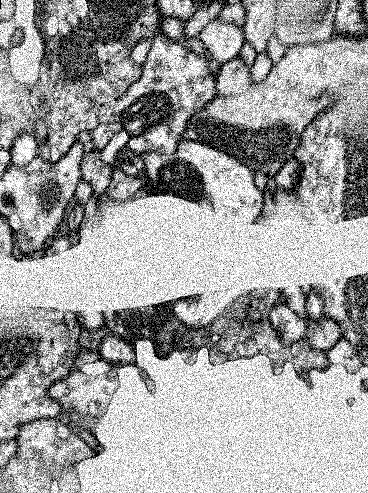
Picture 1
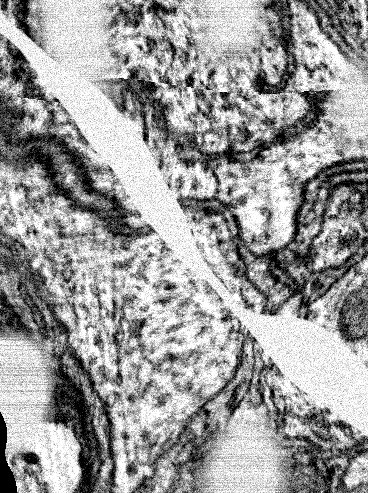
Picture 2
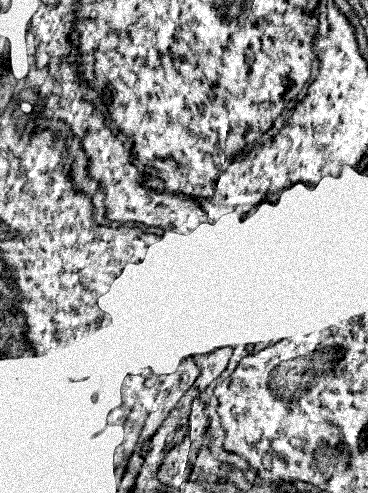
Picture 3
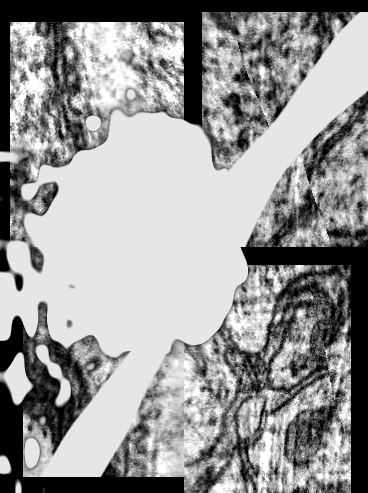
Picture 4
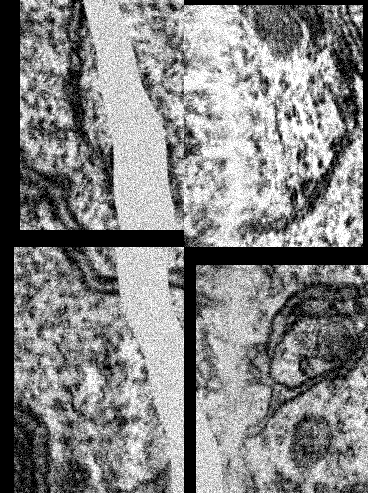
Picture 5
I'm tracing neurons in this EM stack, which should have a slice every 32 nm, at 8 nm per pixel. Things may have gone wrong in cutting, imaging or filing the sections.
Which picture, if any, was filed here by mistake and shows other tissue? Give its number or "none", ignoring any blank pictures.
1

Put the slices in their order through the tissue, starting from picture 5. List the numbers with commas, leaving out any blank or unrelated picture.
5, 4, 2, 3

